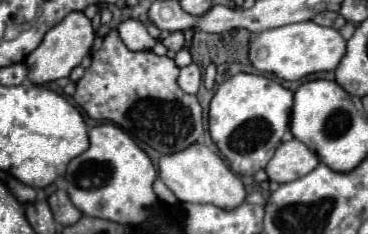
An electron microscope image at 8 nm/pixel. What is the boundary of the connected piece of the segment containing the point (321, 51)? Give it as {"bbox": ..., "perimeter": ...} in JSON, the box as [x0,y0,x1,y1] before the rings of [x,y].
{"bbox":[249,21,345,81],"perimeter":[[[313,21],[283,25],[261,31],[249,39],[249,61],[257,71],[273,73],[285,81],[299,81],[305,75],[333,71],[345,55],[345,39],[331,27],[321,27]]]}

